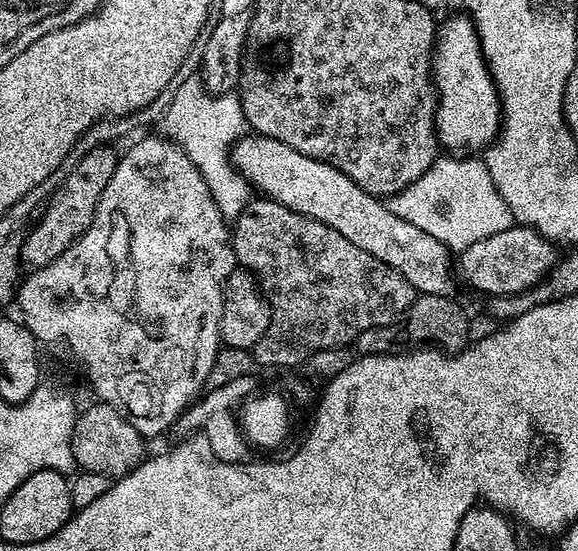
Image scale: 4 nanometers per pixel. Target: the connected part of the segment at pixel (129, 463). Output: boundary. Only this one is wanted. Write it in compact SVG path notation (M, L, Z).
M100 401L94 404L94 407L87 408L85 412L82 410L73 424L76 466L110 477L129 475L146 458L146 436L139 434L133 420L114 404Z

